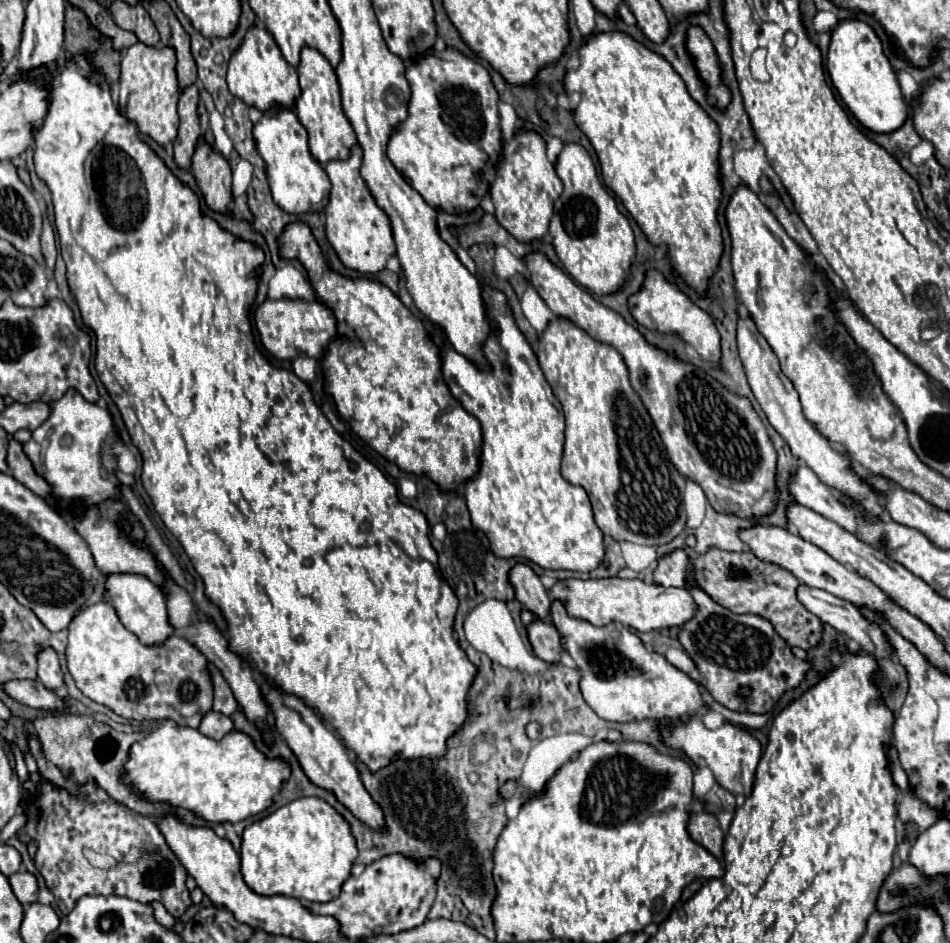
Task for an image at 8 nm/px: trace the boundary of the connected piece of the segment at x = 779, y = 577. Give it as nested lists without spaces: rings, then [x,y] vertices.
[[[710,550],[702,556],[690,558],[690,564],[694,568],[690,578],[720,606],[734,614],[756,614],[768,620],[790,646],[806,650],[820,642],[822,622],[796,600],[796,586],[800,582],[790,572],[758,560],[752,552]]]

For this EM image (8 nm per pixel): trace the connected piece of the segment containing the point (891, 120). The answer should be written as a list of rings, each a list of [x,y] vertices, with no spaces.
[[[852,18],[838,22],[832,30],[826,68],[840,98],[862,126],[874,132],[894,132],[908,118],[908,104],[900,92],[894,68],[882,50],[880,38],[866,22]]]

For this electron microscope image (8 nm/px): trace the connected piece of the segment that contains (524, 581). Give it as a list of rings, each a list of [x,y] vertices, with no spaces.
[[[528,564],[512,566],[512,572],[508,572],[508,582],[512,584],[516,600],[522,606],[534,612],[540,620],[548,620],[550,616],[548,590],[542,586],[538,574]]]

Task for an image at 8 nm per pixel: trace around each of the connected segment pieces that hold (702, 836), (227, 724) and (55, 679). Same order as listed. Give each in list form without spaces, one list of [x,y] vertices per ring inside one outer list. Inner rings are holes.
[[[690,810],[690,824],[688,824],[688,832],[692,836],[692,840],[700,842],[700,846],[708,848],[708,852],[712,852],[718,860],[722,860],[724,856],[724,832],[720,830],[718,818],[710,812],[704,810]]]
[[[208,712],[202,722],[200,722],[200,728],[198,728],[204,736],[208,738],[214,738],[214,740],[220,740],[224,738],[228,732],[234,730],[234,724],[228,716],[220,716],[218,712]]]
[[[52,648],[42,650],[40,656],[38,656],[38,680],[46,688],[52,688],[54,692],[64,688],[64,674],[60,670],[58,656],[56,656],[56,652]]]

